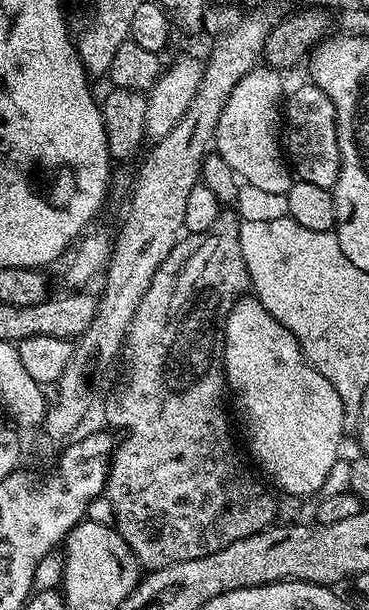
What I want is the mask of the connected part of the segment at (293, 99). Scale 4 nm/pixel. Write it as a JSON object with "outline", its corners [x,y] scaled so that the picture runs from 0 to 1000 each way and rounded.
{"outline":[[[827,134],[797,152],[778,156],[770,164],[770,254],[791,277],[794,287],[805,293],[824,298],[846,298],[846,305],[878,305],[902,310],[905,300],[916,297],[916,228],[905,218],[905,169],[889,161],[889,154],[878,154],[878,148],[867,148],[846,134]]]}

